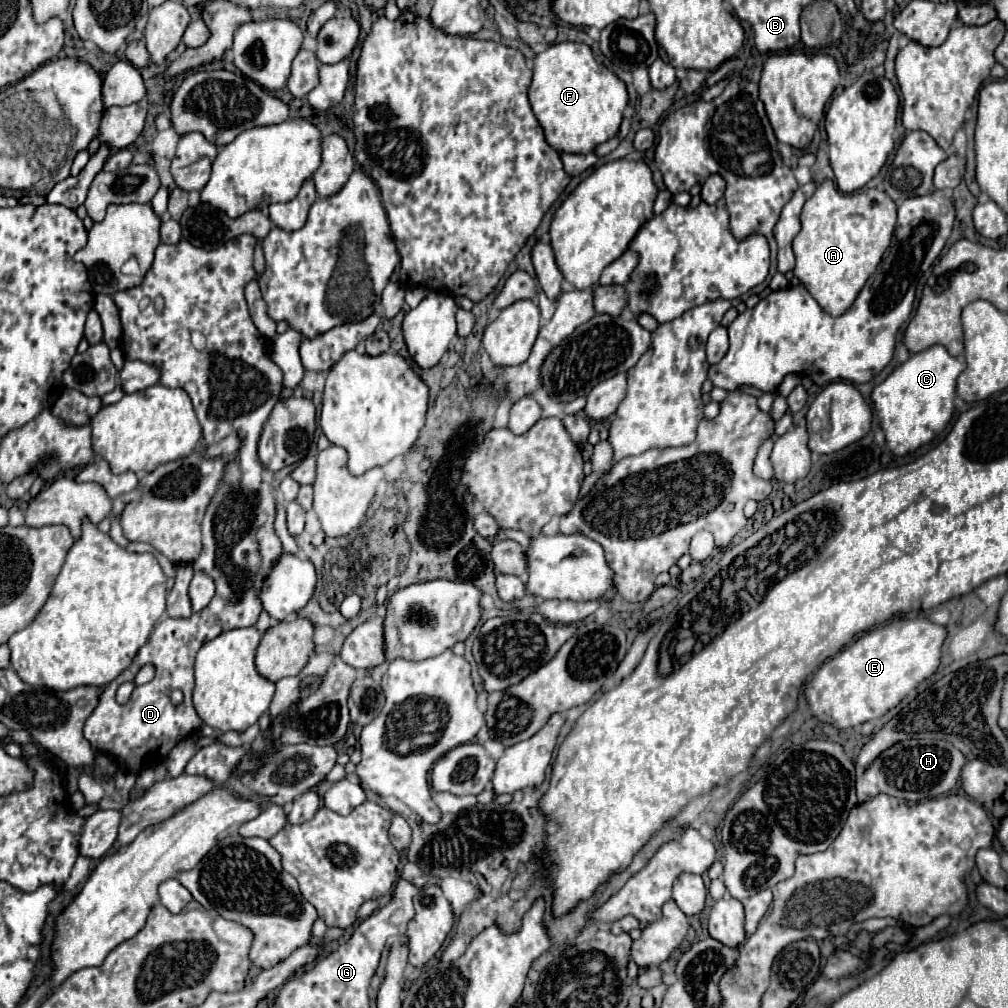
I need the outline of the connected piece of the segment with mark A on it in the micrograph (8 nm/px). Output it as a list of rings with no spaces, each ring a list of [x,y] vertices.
[[[826,179],[804,203],[800,223],[802,229],[792,241],[796,255],[794,275],[828,313],[842,315],[854,303],[866,279],[876,271],[892,241],[896,205],[884,191],[874,187],[842,195]]]

